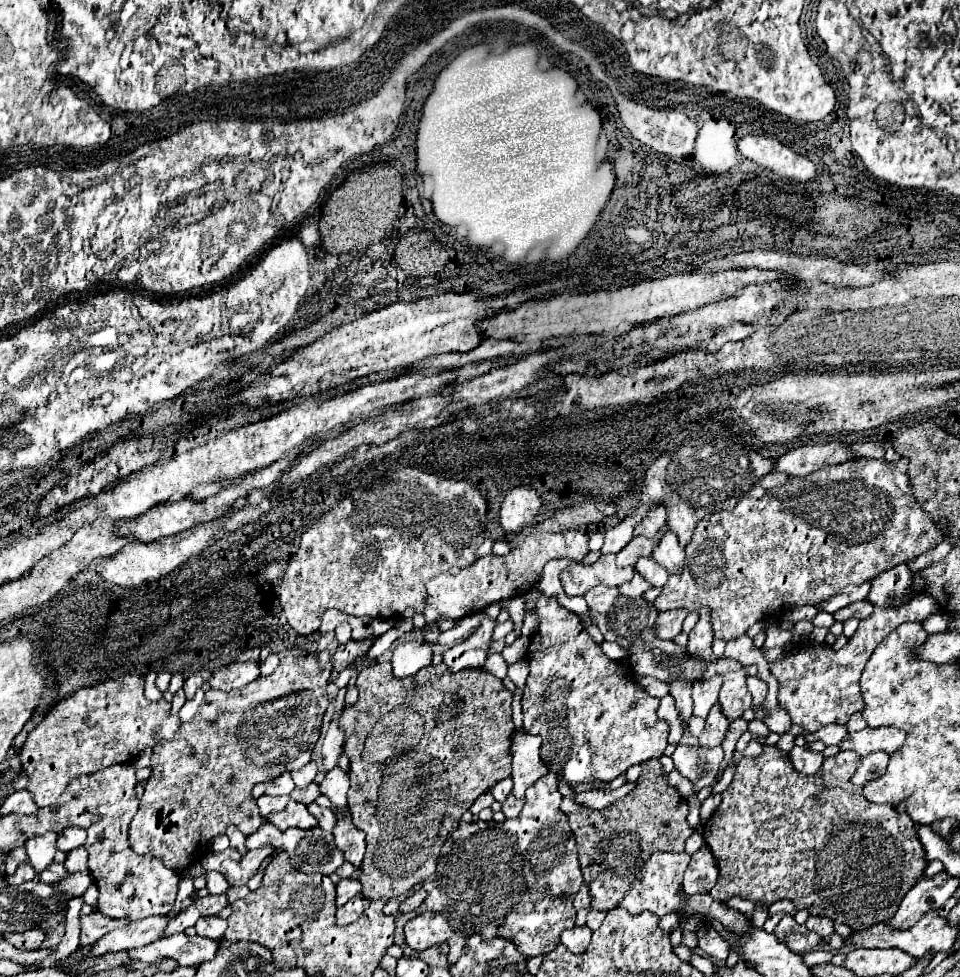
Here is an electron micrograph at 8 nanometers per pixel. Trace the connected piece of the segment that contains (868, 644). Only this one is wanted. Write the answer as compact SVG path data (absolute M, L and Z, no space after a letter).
M916 594L916 598L898 608L874 608L872 616L860 620L858 630L854 636L850 636L842 650L834 650L826 644L804 644L796 654L788 654L784 660L770 664L770 672L780 684L780 706L790 714L792 722L802 726L806 732L816 732L832 722L846 724L854 712L864 710L864 698L858 680L876 644L880 644L896 626L904 622L922 622L938 610L940 604L934 598L928 594Z

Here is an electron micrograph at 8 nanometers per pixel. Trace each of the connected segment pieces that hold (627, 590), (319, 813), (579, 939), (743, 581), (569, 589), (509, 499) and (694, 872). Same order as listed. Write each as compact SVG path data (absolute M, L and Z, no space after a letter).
M634 574L634 578L630 582L626 582L626 584L622 584L618 590L620 590L622 596L626 596L626 598L632 600L632 598L642 596L648 588L650 588L650 584L640 574Z
M312 802L312 804L308 804L308 810L310 810L312 816L318 820L318 824L320 824L322 830L326 830L326 832L332 832L332 830L334 830L338 818L336 818L336 814L334 814L330 808L320 808L320 806L316 806L316 804Z
M574 926L570 930L564 930L560 940L572 954L580 954L588 948L590 936L592 936L592 930L588 926Z
M902 458L900 462L886 462L886 460L852 460L852 462L844 462L844 464L836 464L836 466L826 466L820 468L808 476L790 476L788 482L780 488L772 488L772 490L762 490L758 484L740 498L740 502L736 504L734 510L724 510L724 512L714 512L710 516L706 516L694 530L690 544L686 546L686 564L684 564L684 572L680 576L670 576L668 584L662 588L662 594L654 600L654 606L658 612L664 610L672 610L672 608L688 608L690 612L696 610L696 606L708 606L710 608L710 622L712 622L712 629L714 638L730 642L736 640L740 636L744 636L744 632L768 618L768 616L778 616L784 614L786 610L794 608L794 606L802 606L802 604L820 604L826 602L830 596L838 594L840 590L844 590L850 584L860 584L860 582L868 582L872 578L876 578L878 574L908 562L916 556L920 556L926 550L932 550L938 542L942 542L942 532L934 526L932 518L920 508L920 504L912 498L912 490L908 484L908 460Z
M614 554L600 556L594 564L572 564L562 572L562 586L568 596L584 596L590 588L604 584L604 586L620 586L629 581L634 574L633 567L616 568Z
M528 486L512 488L500 508L500 526L506 532L520 532L524 526L528 526L538 510L540 510L540 498L538 494Z
M702 846L692 854L692 860L684 872L684 892L686 894L706 894L718 878L716 870L716 858L708 850L708 846Z

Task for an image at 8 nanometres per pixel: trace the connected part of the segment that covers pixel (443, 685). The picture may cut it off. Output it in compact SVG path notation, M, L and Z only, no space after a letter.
M374 662L372 666L362 668L362 672L356 678L356 688L358 688L358 702L342 712L340 718L340 730L346 734L344 740L344 754L350 760L350 790L348 790L348 806L350 806L350 814L352 814L352 822L366 834L366 854L362 860L362 874L360 874L360 882L362 882L362 894L368 900L376 900L376 898L396 898L400 894L406 894L410 888L414 888L416 884L424 882L424 878L428 878L434 870L436 870L436 858L440 854L440 848L444 846L446 838L458 828L460 824L460 816L474 804L474 800L488 792L496 782L504 780L510 776L510 758L508 758L508 746L510 746L510 736L514 732L514 724L512 724L512 710L510 710L510 702L512 702L512 694L504 688L502 680L498 680L496 676L492 676L486 670L478 670L478 668L466 668L460 670L456 674L448 672L448 668L444 664L438 666L428 666L426 670L420 670L418 674L414 674L412 678L400 680L394 678L392 668L388 662Z

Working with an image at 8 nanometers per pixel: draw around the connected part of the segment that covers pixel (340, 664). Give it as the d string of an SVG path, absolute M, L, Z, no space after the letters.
M350 640L348 644L338 646L338 652L332 656L332 666L334 666L334 670L340 672L340 670L344 670L346 666L354 664L358 656L362 656L362 654L368 652L368 648L370 648L370 640L362 640L362 642Z

